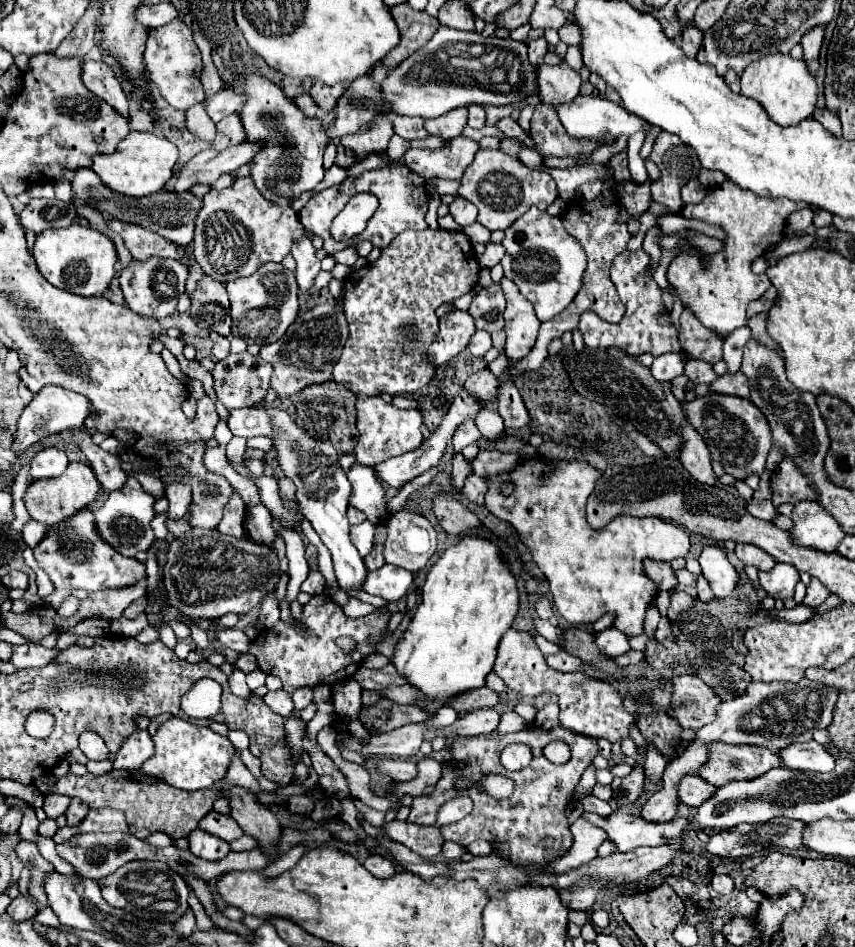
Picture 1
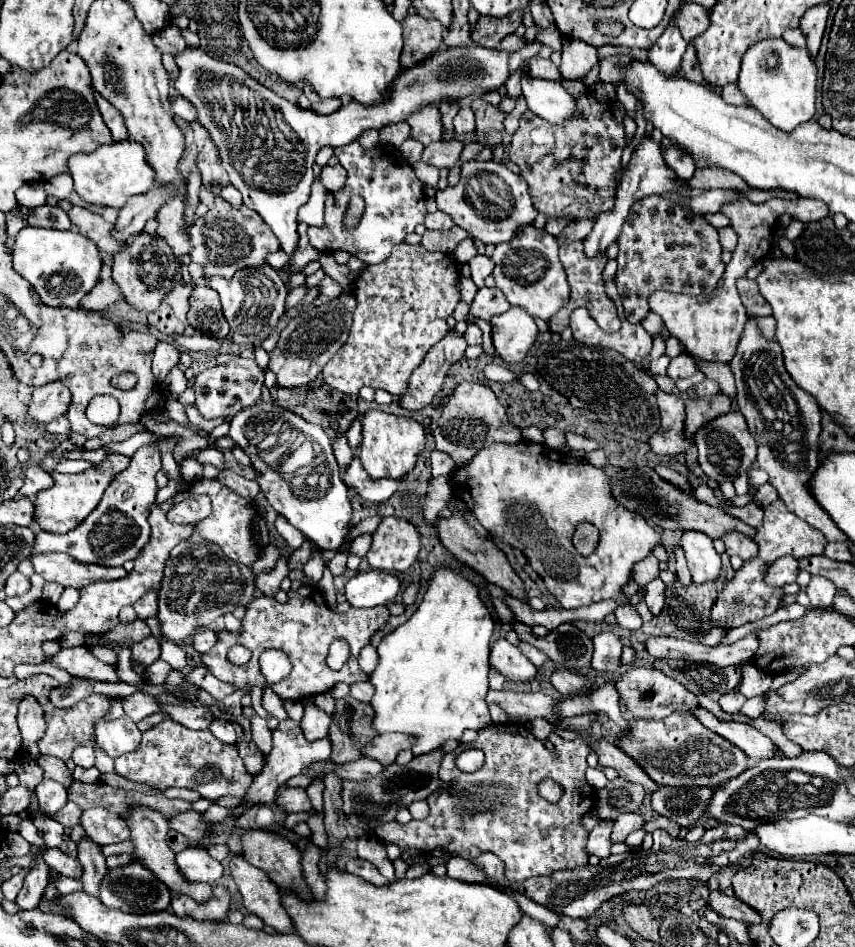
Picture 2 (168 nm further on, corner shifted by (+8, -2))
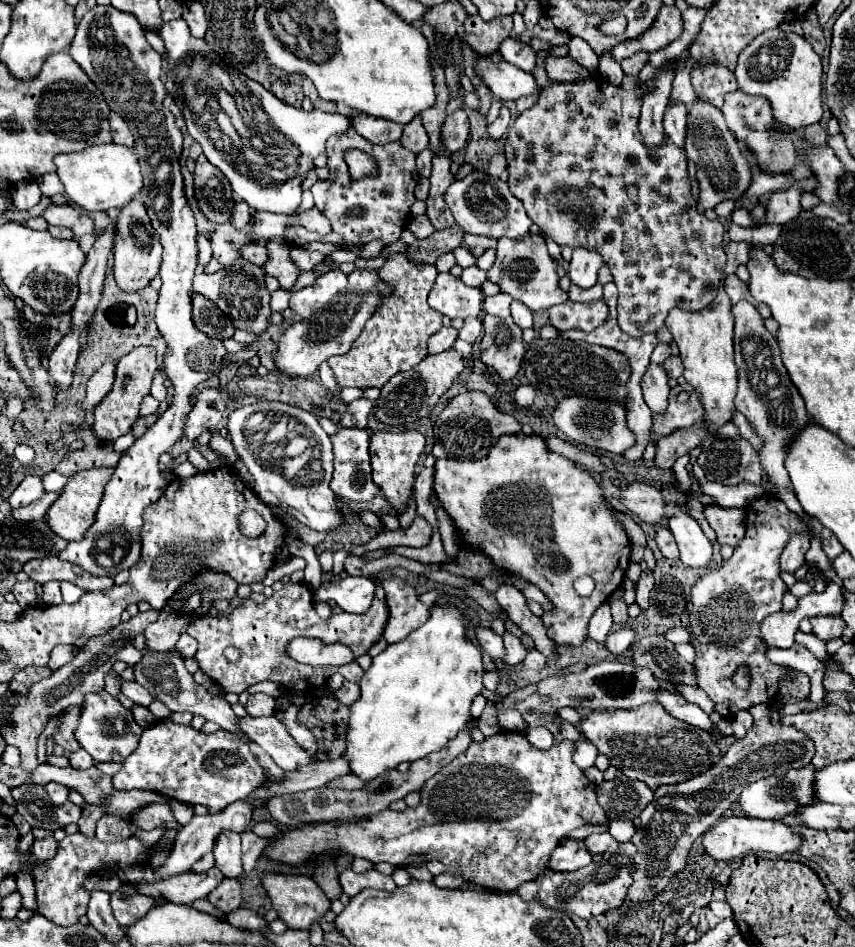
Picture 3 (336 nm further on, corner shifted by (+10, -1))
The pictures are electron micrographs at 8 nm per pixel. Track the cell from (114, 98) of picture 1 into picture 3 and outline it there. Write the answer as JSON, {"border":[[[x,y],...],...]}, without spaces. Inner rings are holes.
{"border":[[[112,113],[112,117],[110,117],[110,127],[112,127],[114,143],[118,143],[118,145],[126,145],[126,147],[130,147],[130,149],[134,147],[134,135],[132,135],[128,123],[126,123],[120,115]]]}

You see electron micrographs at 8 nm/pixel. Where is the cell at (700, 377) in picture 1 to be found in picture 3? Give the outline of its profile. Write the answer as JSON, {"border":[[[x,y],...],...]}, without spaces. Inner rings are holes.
{"border":[[[668,357],[668,359],[664,361],[664,369],[666,369],[668,377],[674,377],[674,379],[678,379],[678,377],[682,375],[682,371],[684,371],[682,359],[680,359],[680,357]]]}

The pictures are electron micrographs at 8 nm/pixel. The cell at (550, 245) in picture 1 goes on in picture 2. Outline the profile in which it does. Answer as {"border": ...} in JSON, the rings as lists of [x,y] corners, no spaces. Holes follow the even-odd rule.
{"border":[[[532,224],[522,226],[510,242],[496,244],[492,260],[496,264],[492,272],[496,288],[504,292],[510,304],[526,308],[530,316],[548,320],[568,302],[570,286],[558,258],[558,240],[544,228],[538,230]]]}

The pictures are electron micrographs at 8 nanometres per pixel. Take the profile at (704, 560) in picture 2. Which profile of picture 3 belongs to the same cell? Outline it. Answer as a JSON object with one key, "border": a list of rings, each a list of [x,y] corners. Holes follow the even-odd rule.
{"border":[[[676,513],[668,519],[668,529],[672,531],[676,545],[680,549],[680,561],[690,567],[704,567],[712,557],[712,543],[702,533],[702,527],[688,515]]]}

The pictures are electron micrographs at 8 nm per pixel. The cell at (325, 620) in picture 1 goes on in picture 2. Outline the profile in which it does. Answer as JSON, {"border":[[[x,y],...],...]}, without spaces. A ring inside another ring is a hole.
{"border":[[[302,584],[296,592],[294,590],[288,592],[286,604],[280,604],[278,600],[274,600],[270,596],[254,598],[242,620],[242,632],[234,634],[234,632],[222,630],[218,634],[218,644],[210,652],[202,654],[202,662],[208,666],[208,670],[216,678],[234,684],[236,688],[244,688],[246,684],[262,688],[262,672],[260,672],[260,664],[258,664],[260,654],[270,648],[282,650],[292,664],[292,672],[290,672],[290,676],[272,684],[272,690],[282,700],[306,700],[314,694],[328,692],[334,684],[338,684],[338,680],[346,682],[346,684],[368,680],[368,674],[364,674],[358,666],[358,654],[366,644],[370,644],[370,638],[374,636],[374,632],[378,632],[388,622],[388,618],[390,618],[390,610],[386,606],[350,608],[346,614],[336,614],[326,606],[326,600],[316,586]],[[336,638],[346,638],[350,642],[350,660],[344,664],[344,668],[340,672],[334,672],[326,666],[328,646]],[[236,644],[240,644],[252,652],[252,658],[242,666],[236,666],[228,660],[228,650]]]}

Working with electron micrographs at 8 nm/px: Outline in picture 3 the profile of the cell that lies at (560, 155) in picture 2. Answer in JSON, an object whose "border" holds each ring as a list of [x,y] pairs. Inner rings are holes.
{"border":[[[624,75],[620,85],[612,85],[606,79],[580,79],[574,83],[552,83],[540,91],[540,97],[534,107],[518,115],[518,119],[508,129],[508,135],[504,139],[504,155],[508,161],[508,185],[510,185],[512,195],[522,201],[528,217],[540,227],[540,231],[552,241],[556,241],[558,245],[568,245],[572,249],[582,245],[586,249],[596,249],[602,255],[602,261],[610,269],[612,279],[620,293],[618,295],[618,325],[630,337],[656,333],[664,325],[668,311],[674,307],[680,307],[684,311],[700,311],[708,307],[716,297],[716,291],[724,277],[724,267],[726,267],[726,253],[722,249],[722,235],[726,229],[720,221],[710,221],[698,213],[696,199],[692,195],[690,177],[688,177],[686,153],[682,151],[682,157],[680,157],[680,147],[676,147],[670,139],[664,139],[664,143],[654,149],[646,149],[644,145],[644,139],[638,131],[638,121],[640,121],[642,97],[646,93],[648,93],[648,83],[640,83],[636,75]]]}

